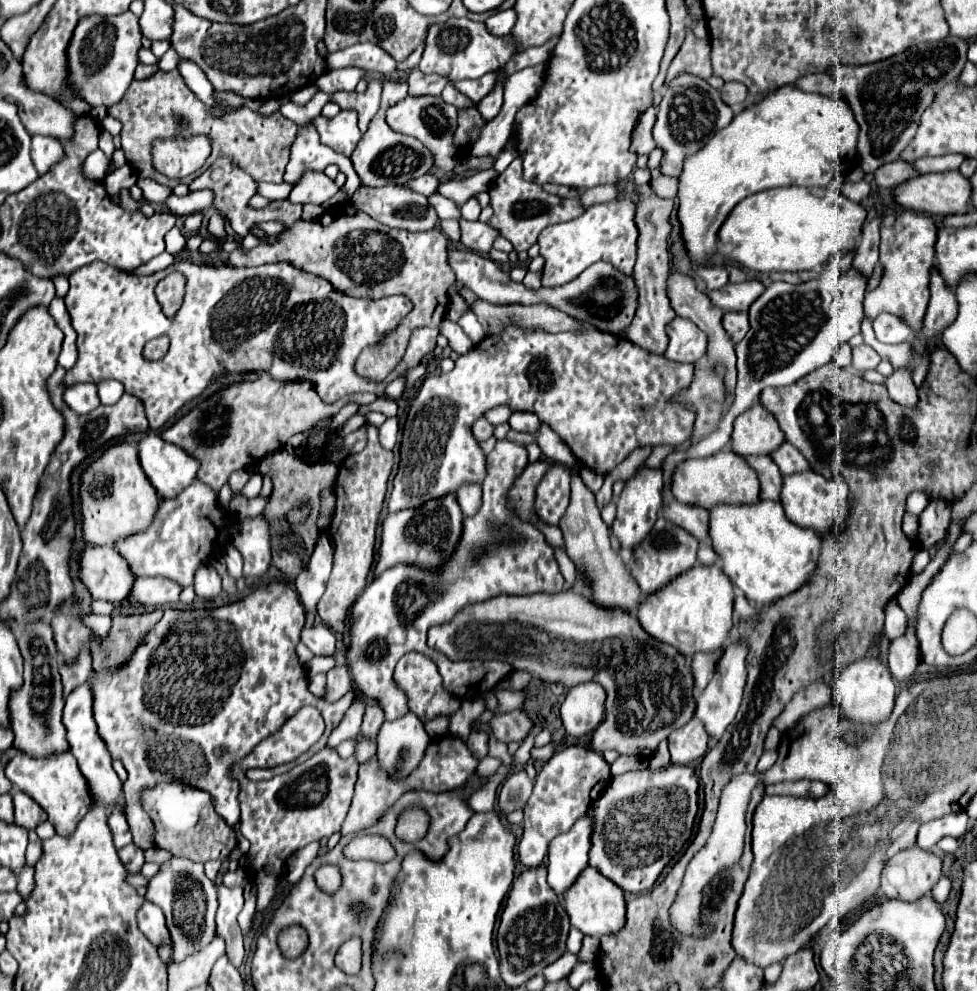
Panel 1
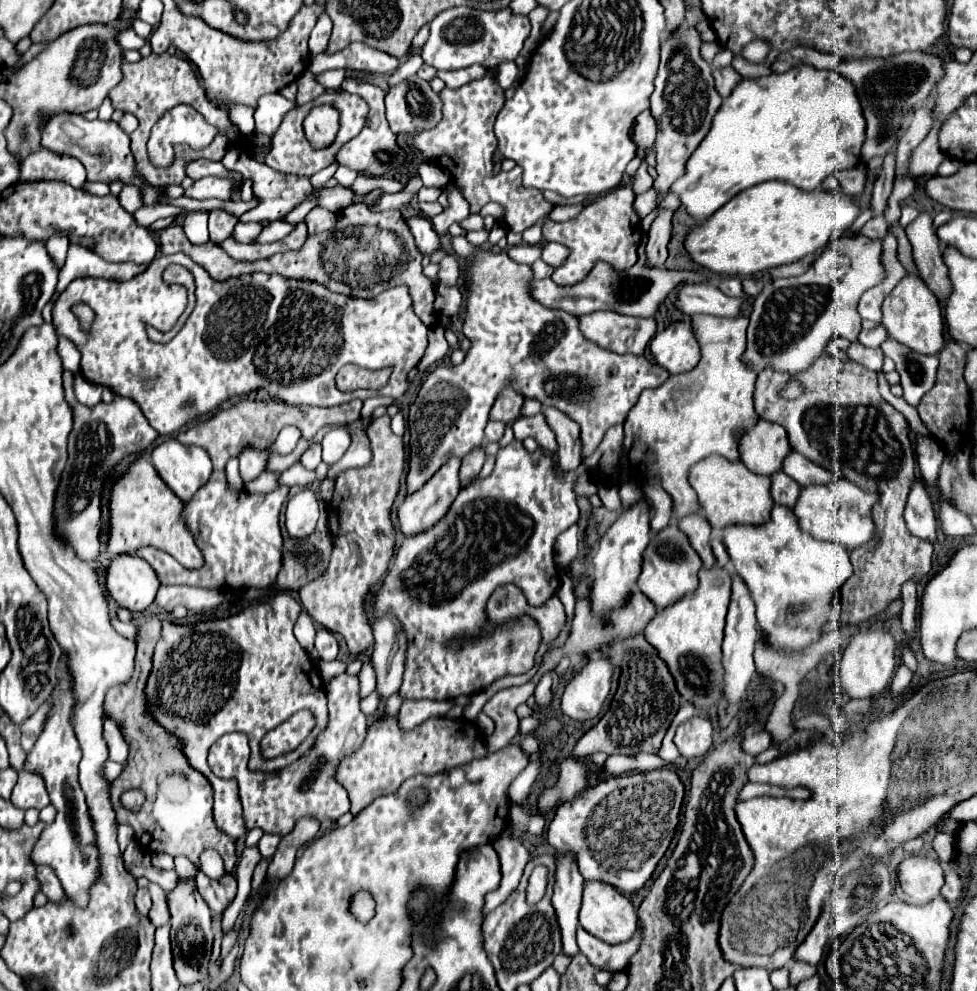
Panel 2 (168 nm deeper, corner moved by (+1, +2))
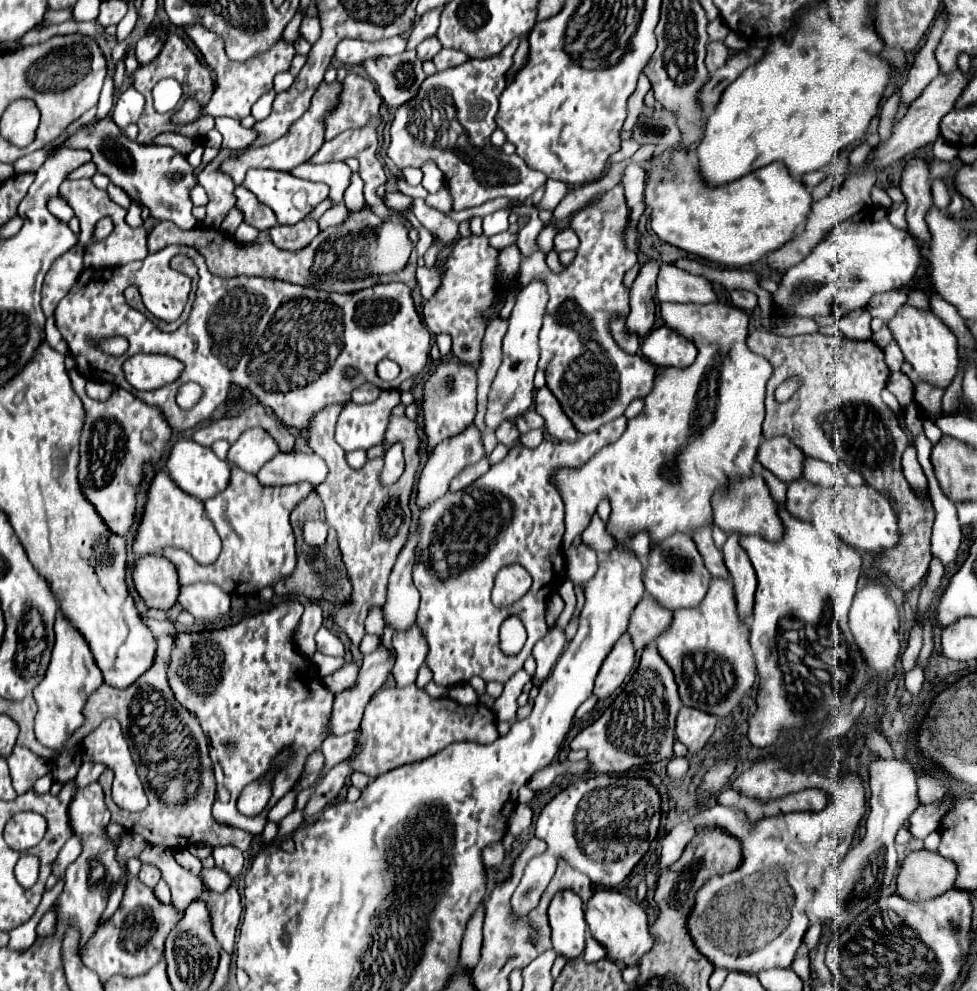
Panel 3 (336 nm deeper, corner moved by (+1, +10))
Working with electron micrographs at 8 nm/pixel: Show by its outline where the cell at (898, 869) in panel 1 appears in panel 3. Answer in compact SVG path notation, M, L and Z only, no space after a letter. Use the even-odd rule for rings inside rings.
M929 850L905 856L897 874L897 894L909 902L931 900L955 886L957 864Z

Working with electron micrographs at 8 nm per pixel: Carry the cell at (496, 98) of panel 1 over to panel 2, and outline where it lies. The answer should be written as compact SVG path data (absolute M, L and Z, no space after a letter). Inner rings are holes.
M511 62L511 64L499 64L499 68L495 68L495 76L497 76L497 82L501 84L501 88L507 90L513 84L513 80L517 78L517 66L515 66L515 62Z

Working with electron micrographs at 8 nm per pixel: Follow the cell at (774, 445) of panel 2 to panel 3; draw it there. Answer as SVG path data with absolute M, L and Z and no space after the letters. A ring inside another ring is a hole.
M785 436L763 440L757 452L757 462L785 484L803 476L803 460L805 454Z

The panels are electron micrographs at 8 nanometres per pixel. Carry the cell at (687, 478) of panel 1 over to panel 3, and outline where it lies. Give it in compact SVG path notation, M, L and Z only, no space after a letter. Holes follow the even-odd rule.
M753 474L721 492L713 498L713 522L725 532L741 532L741 534L757 534L769 542L777 542L783 538L783 524L779 518L779 506L771 498L769 488L761 474Z

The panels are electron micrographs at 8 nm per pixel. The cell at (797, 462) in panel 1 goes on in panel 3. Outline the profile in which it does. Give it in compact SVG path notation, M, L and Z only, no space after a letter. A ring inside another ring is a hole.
M815 458L805 460L803 478L807 478L809 482L813 482L813 484L817 484L821 488L835 486L835 484L839 484L839 480L843 480L839 466L823 462L823 460L815 460Z

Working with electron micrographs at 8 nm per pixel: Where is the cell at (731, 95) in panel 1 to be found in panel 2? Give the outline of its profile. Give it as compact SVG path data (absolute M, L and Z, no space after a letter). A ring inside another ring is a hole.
M729 66L729 68L723 68L723 70L715 70L713 72L713 78L715 78L715 88L717 92L721 94L721 98L729 98L733 88L741 82L741 76Z

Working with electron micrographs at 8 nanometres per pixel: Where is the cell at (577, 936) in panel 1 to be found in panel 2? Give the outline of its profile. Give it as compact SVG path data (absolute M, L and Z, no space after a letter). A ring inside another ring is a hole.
M579 926L576 939L581 952L589 958L589 962L595 968L601 968L601 970L623 970L625 964L627 964L627 960L631 958L631 954L639 946L639 932L629 942L623 942L623 944L607 944L607 942L601 942L595 936L587 934Z

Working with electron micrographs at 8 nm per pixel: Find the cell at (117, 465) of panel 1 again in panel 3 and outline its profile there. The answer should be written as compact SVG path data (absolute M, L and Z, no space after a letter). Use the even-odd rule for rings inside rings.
M157 472L149 488L145 514L133 542L133 552L137 556L161 554L163 548L169 548L169 546L189 552L199 564L215 562L221 552L219 534L215 532L215 526L211 524L211 520L207 520L203 502L185 494L165 472Z

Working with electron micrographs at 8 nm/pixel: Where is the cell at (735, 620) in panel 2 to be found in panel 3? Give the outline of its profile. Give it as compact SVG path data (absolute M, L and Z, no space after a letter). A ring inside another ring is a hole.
M729 532L727 542L723 546L723 556L725 564L731 572L733 578L733 588L735 588L735 598L737 598L737 608L741 616L749 616L753 610L753 598L755 598L755 570L747 558L747 552L741 546L741 534L739 532Z

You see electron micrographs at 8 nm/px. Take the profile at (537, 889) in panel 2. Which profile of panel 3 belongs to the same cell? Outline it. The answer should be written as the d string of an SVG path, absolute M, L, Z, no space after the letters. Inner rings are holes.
M583 776L571 782L541 810L535 822L535 836L547 842L547 852L533 858L526 866L521 884L511 896L513 914L517 918L527 918L539 904L559 860L565 860L571 868L585 874L595 886L617 888L657 836L661 820L659 804L657 788L643 778Z

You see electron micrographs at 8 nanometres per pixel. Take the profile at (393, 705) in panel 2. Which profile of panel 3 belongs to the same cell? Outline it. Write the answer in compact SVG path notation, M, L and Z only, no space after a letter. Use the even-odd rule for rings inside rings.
M413 624L407 632L399 632L393 636L393 648L397 650L397 662L393 666L393 678L399 688L415 682L417 670L427 658L427 640L423 640L423 632Z

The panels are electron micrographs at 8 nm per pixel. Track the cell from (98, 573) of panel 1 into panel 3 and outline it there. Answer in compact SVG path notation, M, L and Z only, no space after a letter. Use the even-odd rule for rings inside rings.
M161 554L135 560L133 582L149 608L171 610L179 596L179 576L175 566Z

